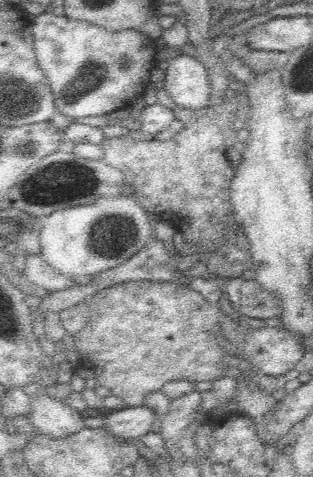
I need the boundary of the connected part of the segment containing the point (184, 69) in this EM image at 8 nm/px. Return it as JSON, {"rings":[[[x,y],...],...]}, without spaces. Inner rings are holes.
{"rings":[[[179,55],[168,60],[164,87],[168,96],[181,107],[203,110],[210,99],[206,66],[195,56]]]}

